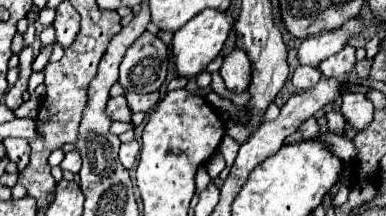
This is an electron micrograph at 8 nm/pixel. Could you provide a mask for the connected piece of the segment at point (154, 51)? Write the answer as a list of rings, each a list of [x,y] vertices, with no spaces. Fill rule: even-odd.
[[[143,32],[125,52],[119,66],[119,84],[129,92],[153,92],[165,82],[169,50],[155,34]]]

